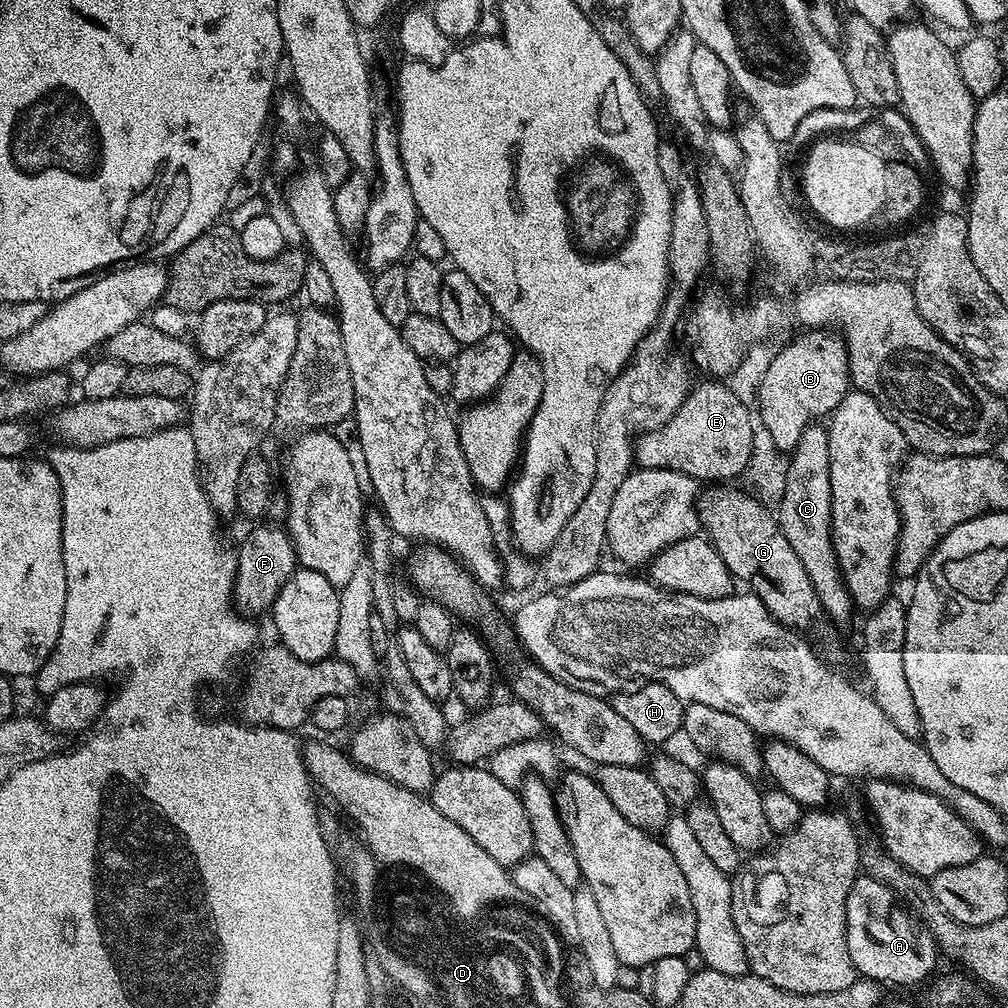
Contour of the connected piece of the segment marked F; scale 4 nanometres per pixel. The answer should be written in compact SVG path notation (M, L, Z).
M280 526L256 528L244 541L236 553L236 580L232 584L232 598L237 612L257 618L271 609L272 603L278 598L282 586L296 572L298 561L296 551L287 531Z

